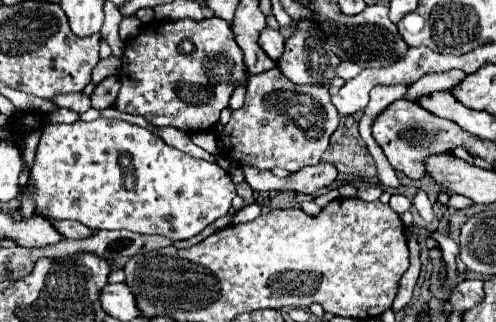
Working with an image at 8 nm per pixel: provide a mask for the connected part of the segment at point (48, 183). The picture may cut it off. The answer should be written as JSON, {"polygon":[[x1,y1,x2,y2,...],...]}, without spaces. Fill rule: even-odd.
{"polygon":[[100,117,100,119,92,121,92,123,78,121,74,125,46,125,44,131,42,131,42,139,40,139,38,151,36,151,36,159,34,159,34,167,32,167,32,179,34,179,32,197,36,201,36,215,48,217,48,219,74,219,74,221,80,221,82,225,90,227,92,231,100,231,100,229,128,229,128,231,142,233,142,235,162,235,162,237,168,237,172,241,190,239,190,237,198,235,206,225,210,225,218,217,226,215,228,209,230,209,230,201,236,197,236,187,234,187,230,175,222,167,218,167,216,163,190,157,190,155,166,145,162,139,158,139,154,133,150,133,144,127,130,125,130,123,122,121,122,119,104,119,104,117],[122,157,130,159,130,191,124,187,126,169,124,169]]}

